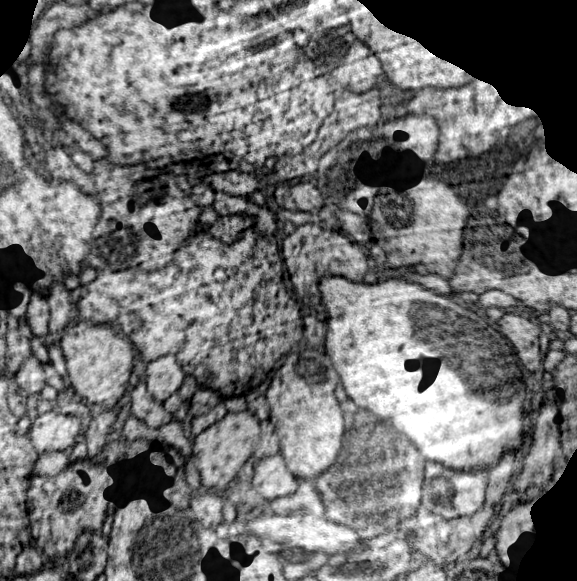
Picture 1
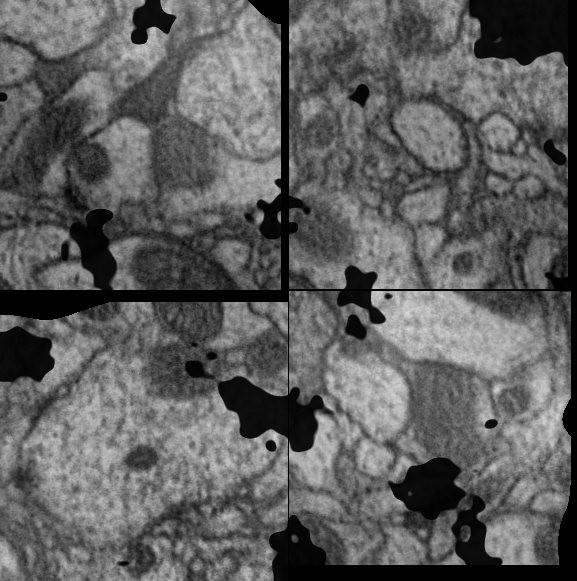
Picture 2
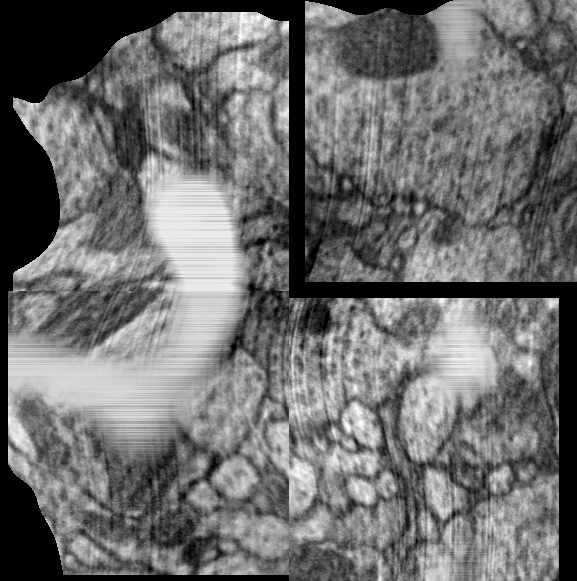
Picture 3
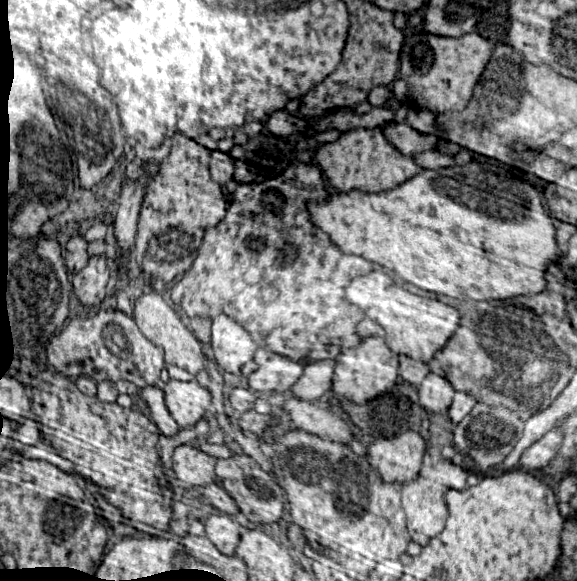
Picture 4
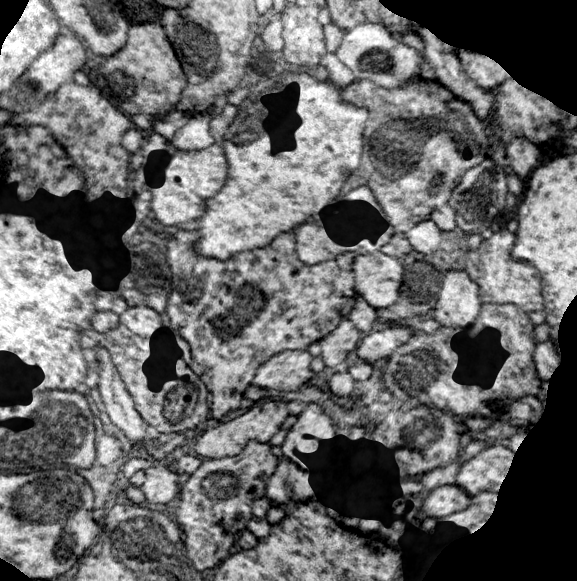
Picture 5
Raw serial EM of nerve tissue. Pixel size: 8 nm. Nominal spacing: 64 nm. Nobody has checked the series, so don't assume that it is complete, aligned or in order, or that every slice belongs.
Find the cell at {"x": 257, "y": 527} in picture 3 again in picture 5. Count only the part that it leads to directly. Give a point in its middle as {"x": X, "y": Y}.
{"x": 460, "y": 301}

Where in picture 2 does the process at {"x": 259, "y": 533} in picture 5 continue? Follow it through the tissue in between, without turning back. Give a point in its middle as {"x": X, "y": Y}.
{"x": 372, "y": 198}

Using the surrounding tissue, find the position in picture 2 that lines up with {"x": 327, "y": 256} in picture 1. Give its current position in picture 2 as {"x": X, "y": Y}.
{"x": 42, "y": 250}

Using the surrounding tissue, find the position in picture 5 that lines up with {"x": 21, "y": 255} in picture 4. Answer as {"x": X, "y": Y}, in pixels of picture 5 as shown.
{"x": 109, "y": 546}

